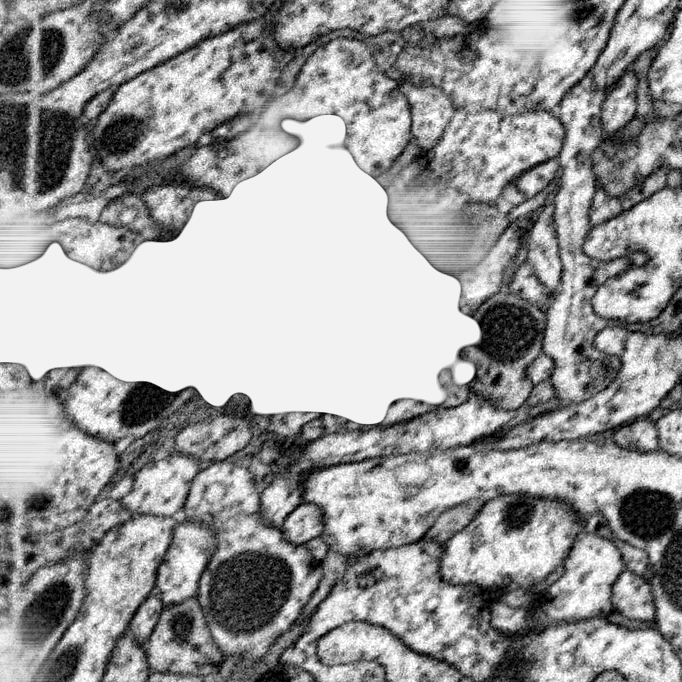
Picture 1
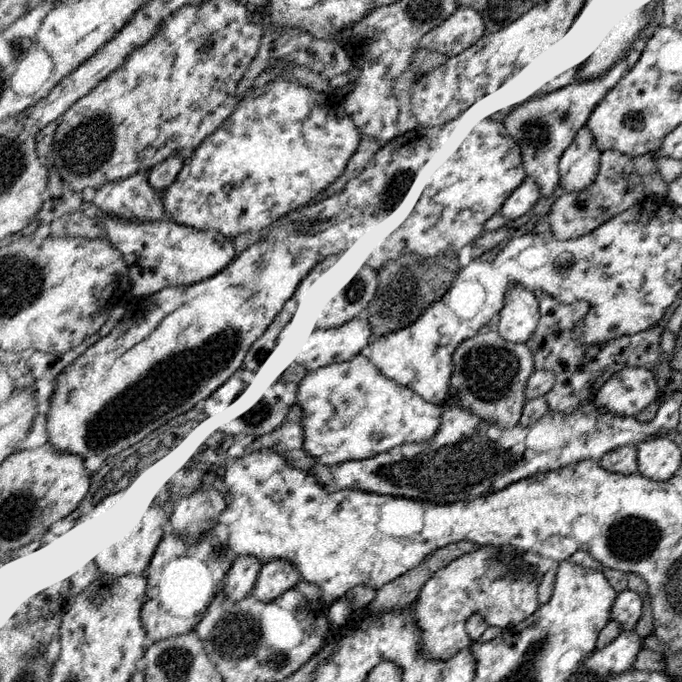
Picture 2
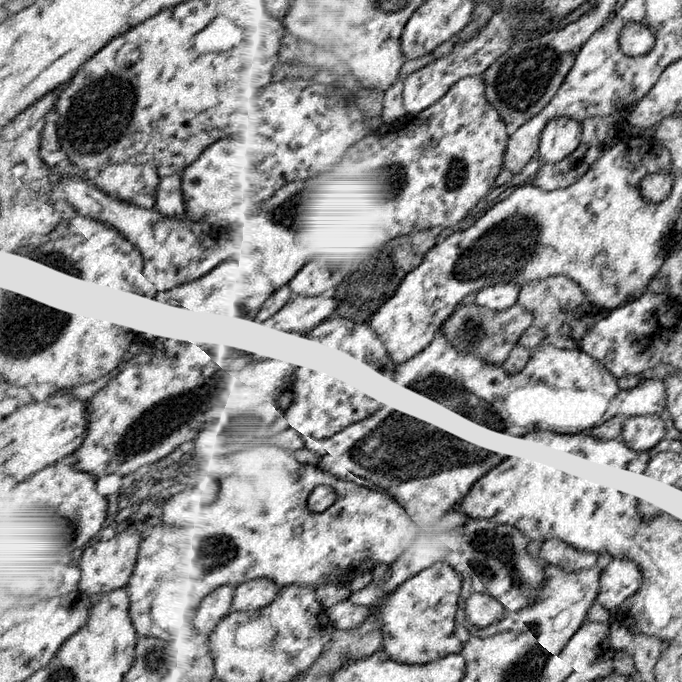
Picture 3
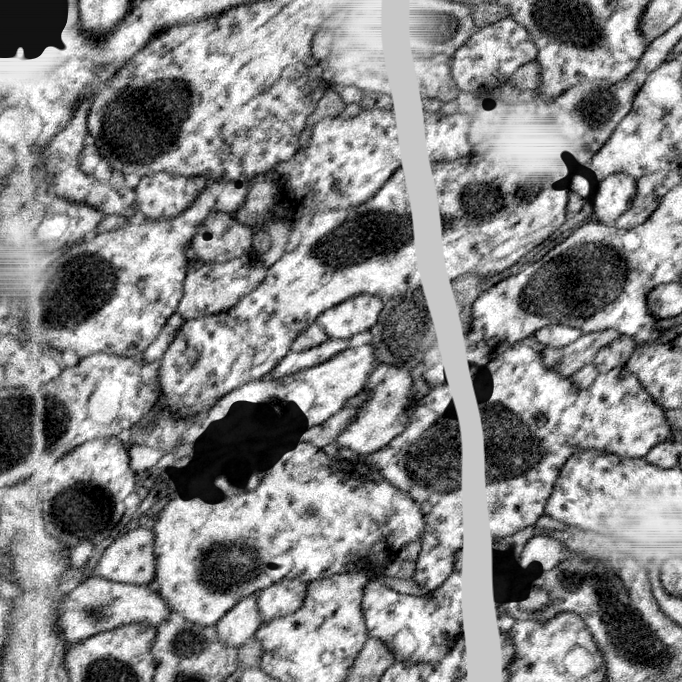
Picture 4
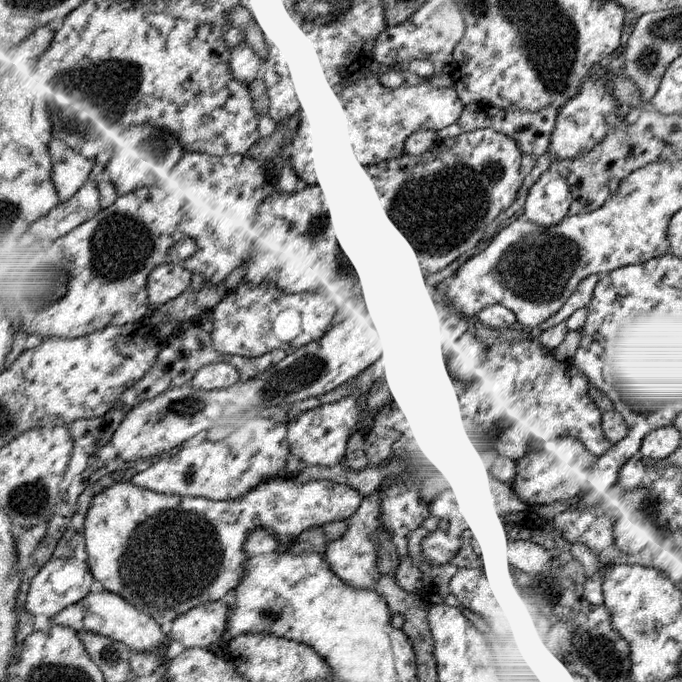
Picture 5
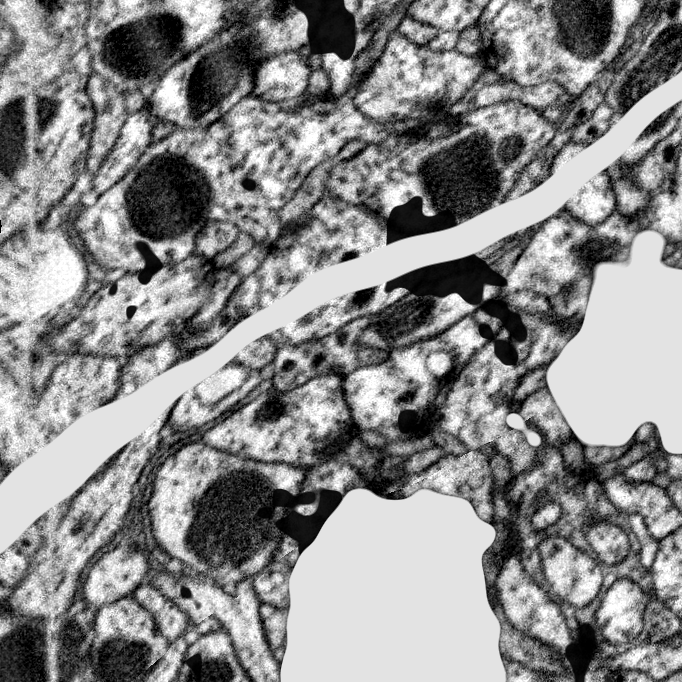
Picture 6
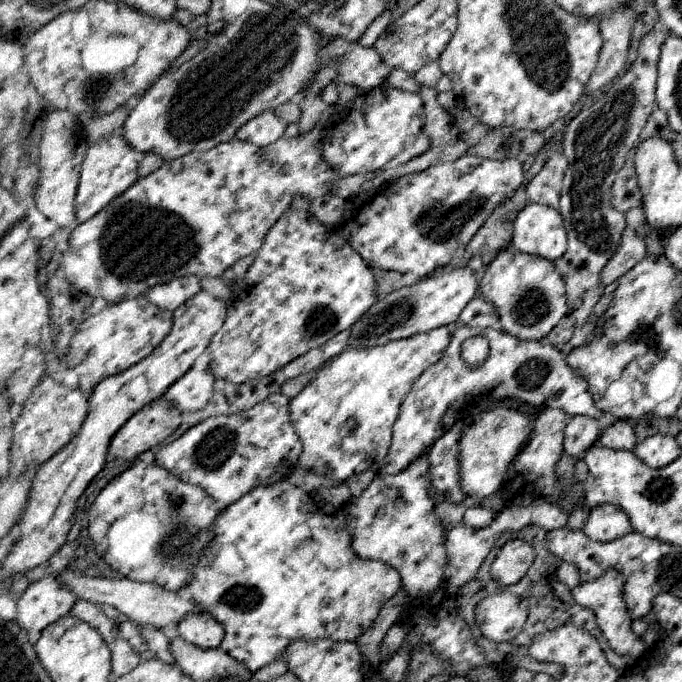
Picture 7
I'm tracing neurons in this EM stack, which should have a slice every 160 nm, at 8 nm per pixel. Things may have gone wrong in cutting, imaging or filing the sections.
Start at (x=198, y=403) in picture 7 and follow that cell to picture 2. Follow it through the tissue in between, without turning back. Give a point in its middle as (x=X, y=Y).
(x=320, y=348)

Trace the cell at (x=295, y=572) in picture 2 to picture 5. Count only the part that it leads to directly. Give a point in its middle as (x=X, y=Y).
(x=205, y=627)

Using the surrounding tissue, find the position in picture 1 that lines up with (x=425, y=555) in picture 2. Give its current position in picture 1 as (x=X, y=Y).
(x=438, y=515)

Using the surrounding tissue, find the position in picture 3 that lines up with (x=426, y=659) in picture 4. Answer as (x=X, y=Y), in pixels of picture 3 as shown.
(x=393, y=664)

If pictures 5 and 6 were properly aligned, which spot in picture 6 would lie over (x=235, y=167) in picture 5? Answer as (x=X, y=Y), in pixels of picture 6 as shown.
(x=285, y=116)

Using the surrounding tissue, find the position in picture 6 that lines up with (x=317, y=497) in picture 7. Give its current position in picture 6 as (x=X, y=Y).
(x=370, y=471)

